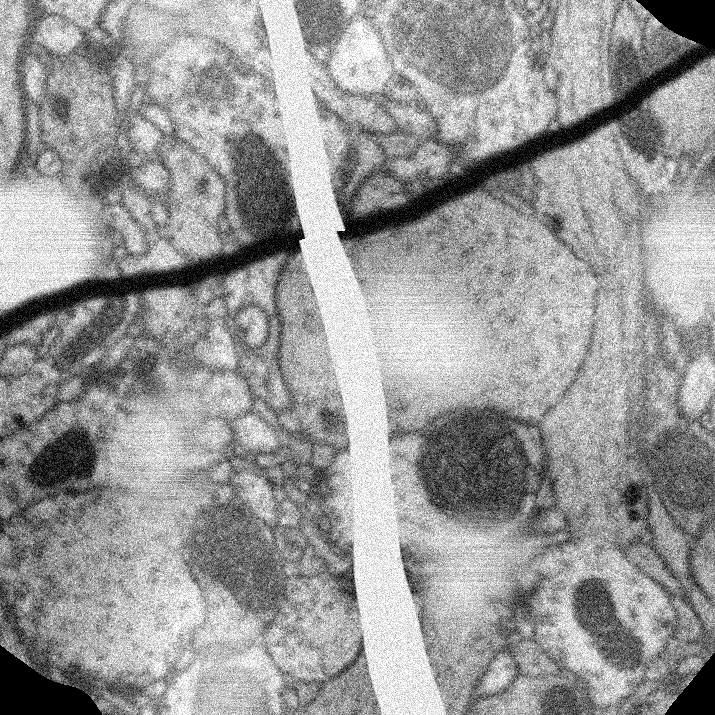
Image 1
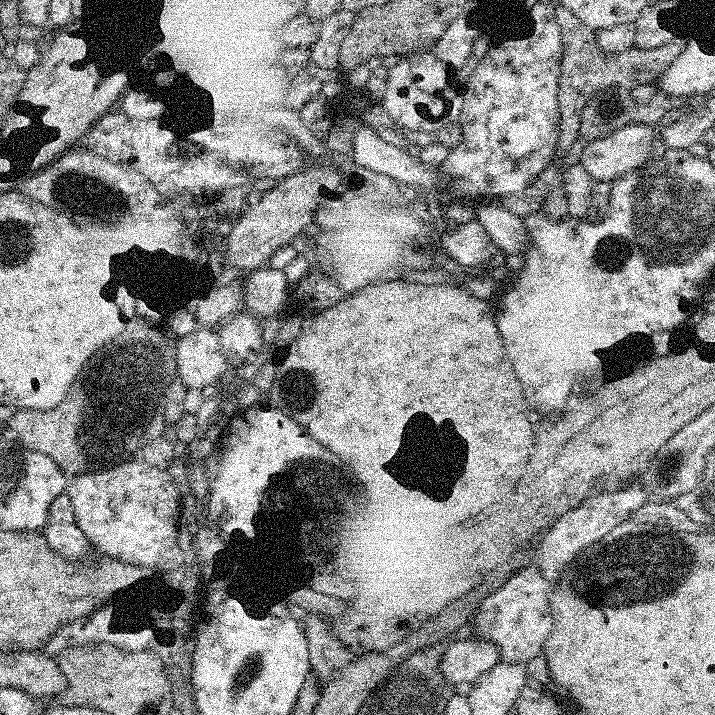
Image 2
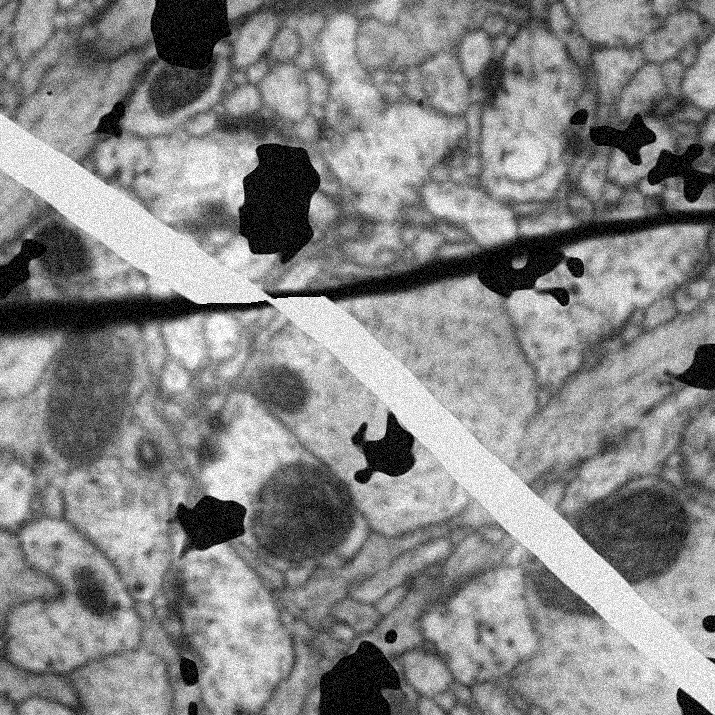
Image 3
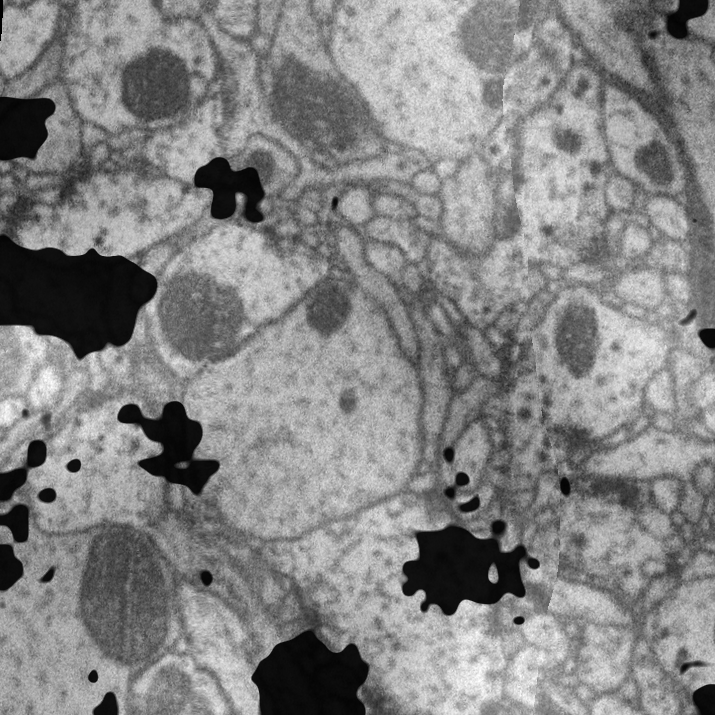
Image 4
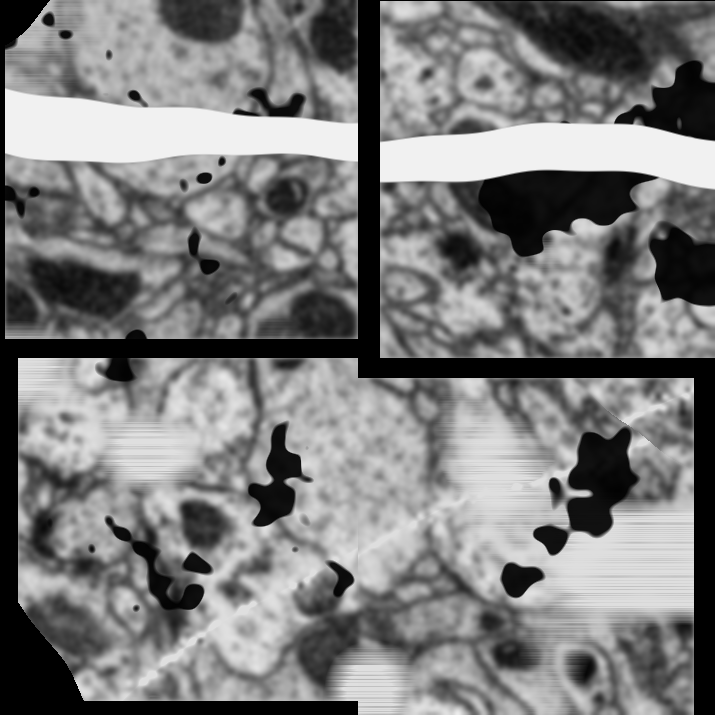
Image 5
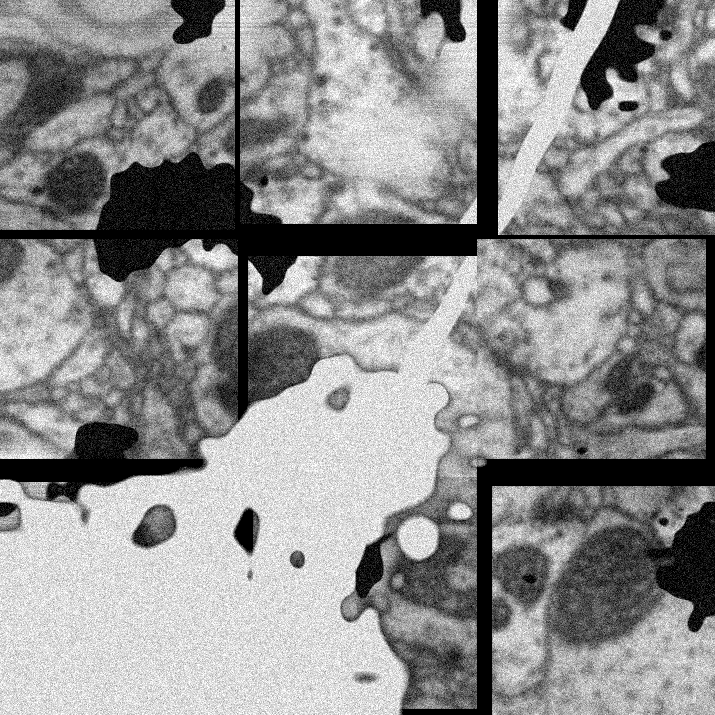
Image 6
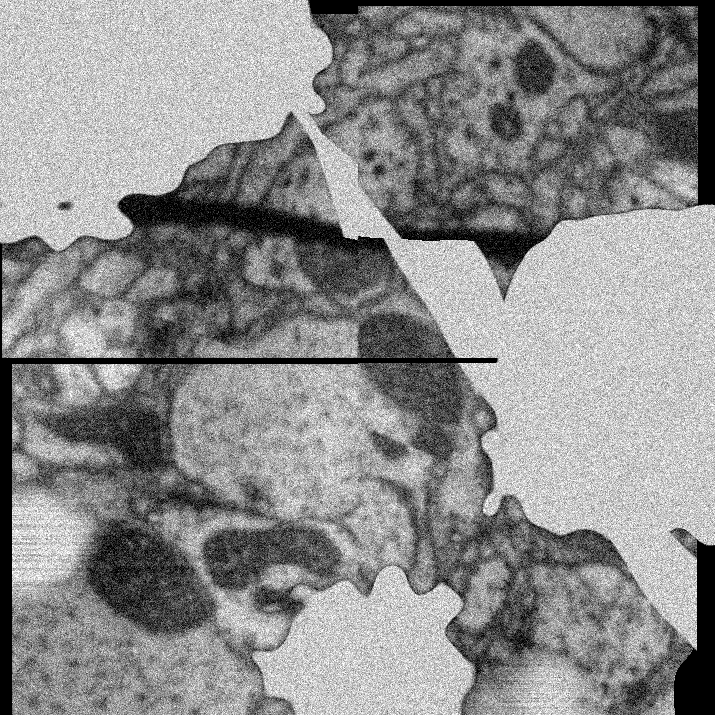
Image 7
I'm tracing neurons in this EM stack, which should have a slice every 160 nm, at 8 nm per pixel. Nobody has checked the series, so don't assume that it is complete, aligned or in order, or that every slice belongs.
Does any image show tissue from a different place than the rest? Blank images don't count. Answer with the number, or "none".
none

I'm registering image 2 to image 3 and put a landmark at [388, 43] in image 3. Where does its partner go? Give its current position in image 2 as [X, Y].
[377, 30]

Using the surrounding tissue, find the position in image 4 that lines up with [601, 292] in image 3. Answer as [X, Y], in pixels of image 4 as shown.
[359, 613]

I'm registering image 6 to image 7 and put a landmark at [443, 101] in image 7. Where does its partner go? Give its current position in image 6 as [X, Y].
[269, 77]

